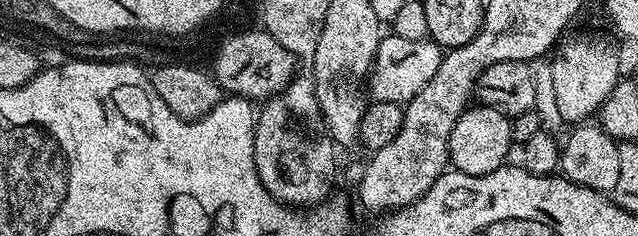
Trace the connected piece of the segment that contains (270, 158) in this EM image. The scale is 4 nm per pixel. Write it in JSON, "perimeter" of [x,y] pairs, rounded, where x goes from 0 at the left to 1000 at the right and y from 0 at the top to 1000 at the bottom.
{"perimeter":[[[470,297],[458,343],[433,407],[422,407],[406,445],[398,568],[398,703],[411,788],[447,873],[502,873],[527,780],[527,644],[514,585],[494,593],[489,576],[469,576],[458,538],[464,508],[481,492],[502,492],[495,428],[495,335],[487,301]]]}

